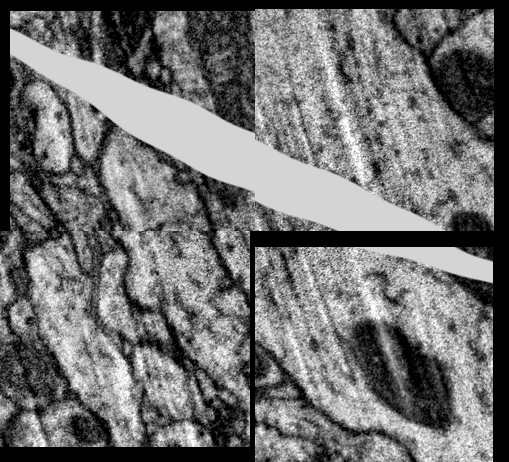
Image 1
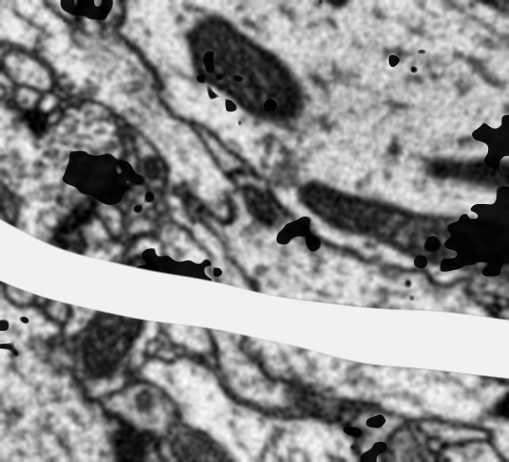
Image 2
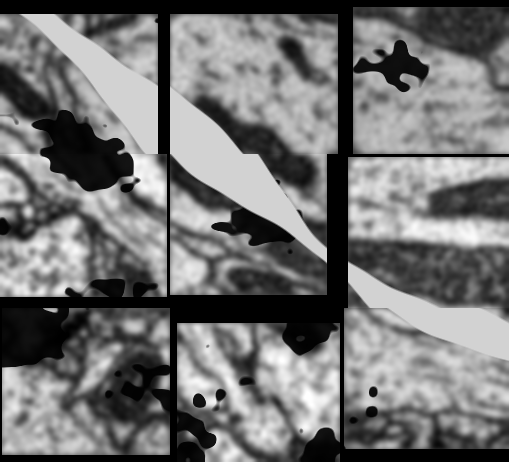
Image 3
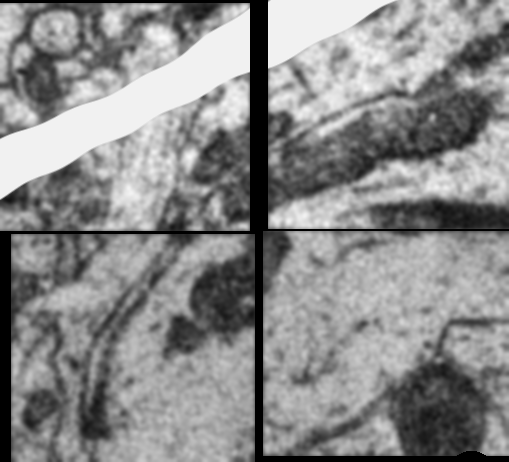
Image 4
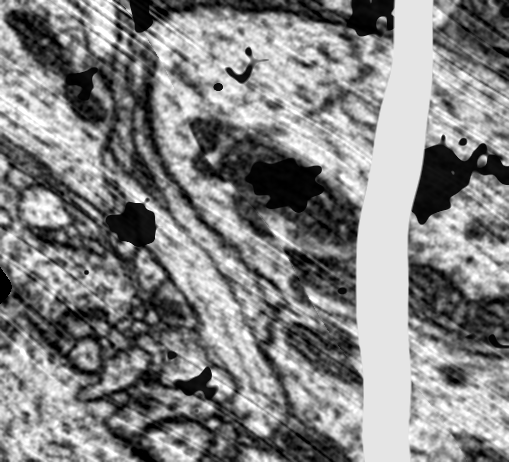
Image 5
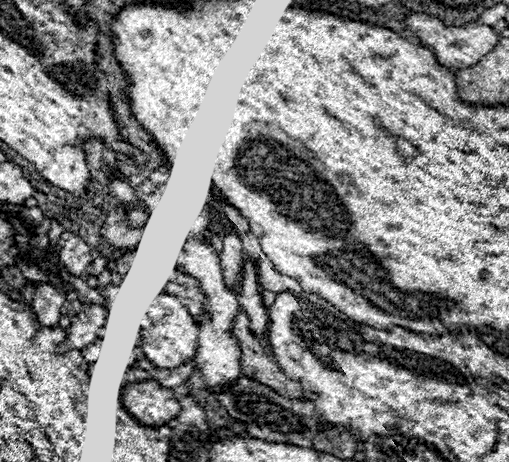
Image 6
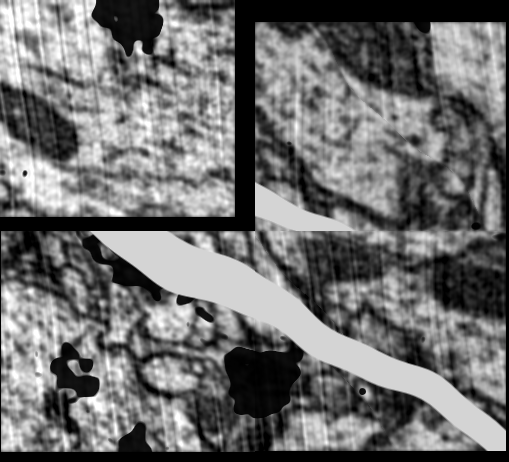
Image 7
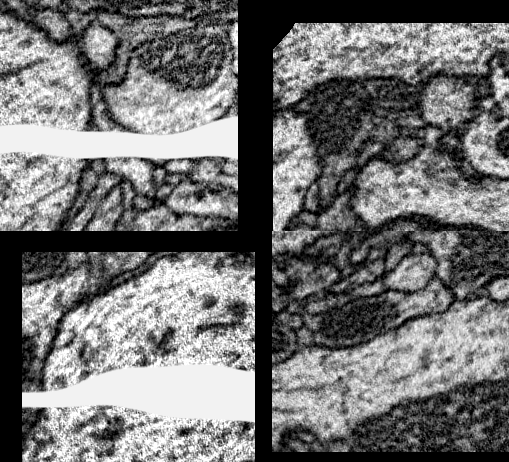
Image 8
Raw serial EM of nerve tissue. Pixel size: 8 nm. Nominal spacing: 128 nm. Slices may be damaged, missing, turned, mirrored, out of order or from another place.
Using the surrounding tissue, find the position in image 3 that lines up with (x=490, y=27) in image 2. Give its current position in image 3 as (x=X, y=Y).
(x=477, y=83)

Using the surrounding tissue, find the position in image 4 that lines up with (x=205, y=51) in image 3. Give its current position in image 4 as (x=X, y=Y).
(x=179, y=415)

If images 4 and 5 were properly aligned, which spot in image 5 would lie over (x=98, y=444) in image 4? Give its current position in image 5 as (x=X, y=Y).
(x=136, y=60)

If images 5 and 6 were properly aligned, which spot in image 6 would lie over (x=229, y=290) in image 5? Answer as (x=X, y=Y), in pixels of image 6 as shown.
(x=226, y=268)

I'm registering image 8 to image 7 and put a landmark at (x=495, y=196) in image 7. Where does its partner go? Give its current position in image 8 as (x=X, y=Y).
(x=502, y=226)

